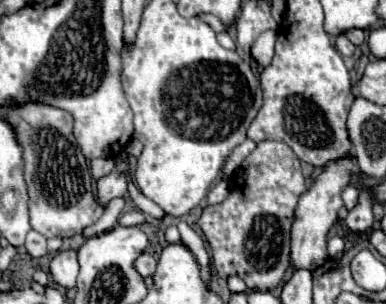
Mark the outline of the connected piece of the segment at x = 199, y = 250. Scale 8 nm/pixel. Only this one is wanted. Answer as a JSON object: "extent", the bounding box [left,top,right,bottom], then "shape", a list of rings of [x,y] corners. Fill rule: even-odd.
{"extent":[176,221,212,283],"shape":[[[178,221],[176,227],[180,229],[182,243],[186,243],[186,245],[194,251],[194,255],[196,255],[196,259],[198,259],[198,263],[200,263],[200,273],[202,273],[204,281],[208,283],[208,281],[210,281],[212,267],[210,267],[210,257],[208,257],[208,251],[206,251],[206,245],[204,245],[202,237],[200,237],[186,221]]]}

